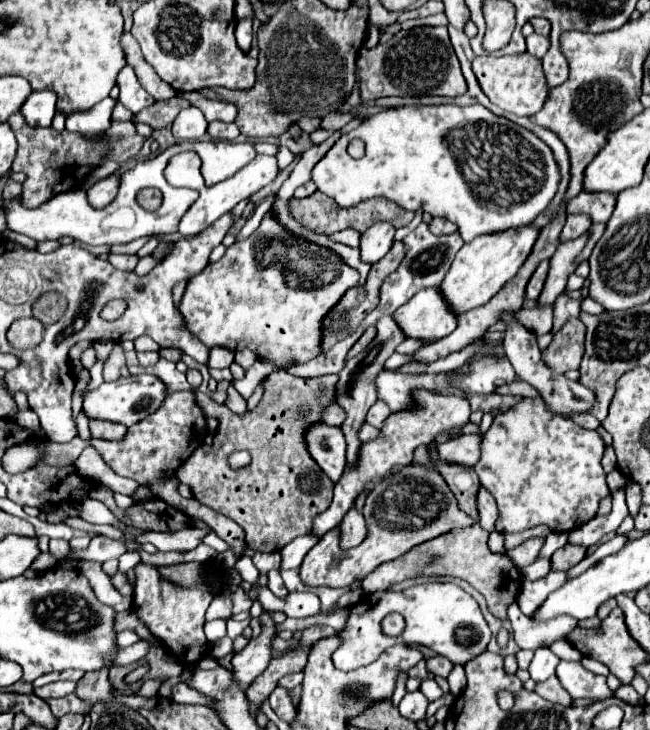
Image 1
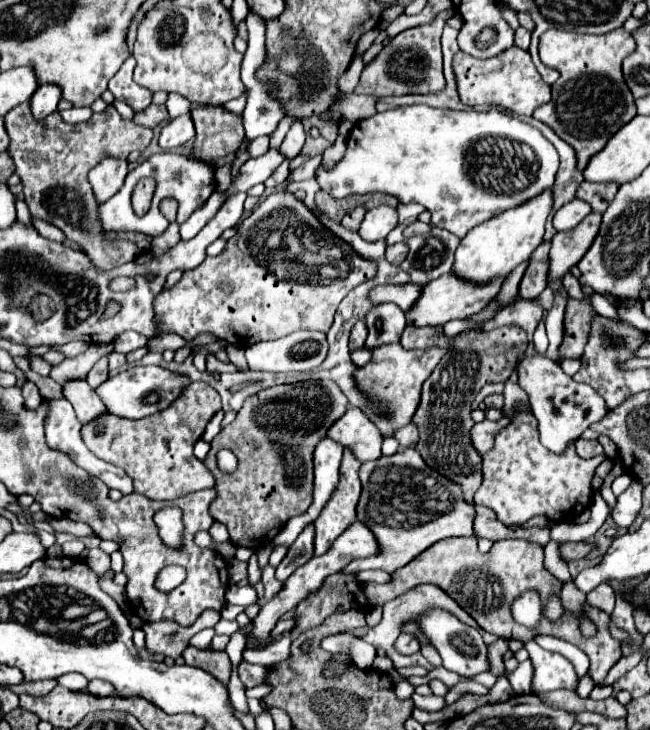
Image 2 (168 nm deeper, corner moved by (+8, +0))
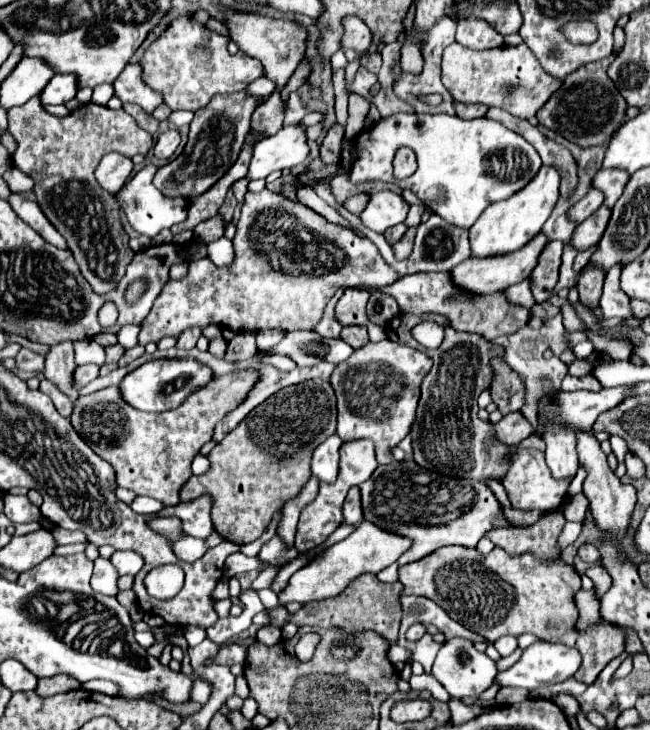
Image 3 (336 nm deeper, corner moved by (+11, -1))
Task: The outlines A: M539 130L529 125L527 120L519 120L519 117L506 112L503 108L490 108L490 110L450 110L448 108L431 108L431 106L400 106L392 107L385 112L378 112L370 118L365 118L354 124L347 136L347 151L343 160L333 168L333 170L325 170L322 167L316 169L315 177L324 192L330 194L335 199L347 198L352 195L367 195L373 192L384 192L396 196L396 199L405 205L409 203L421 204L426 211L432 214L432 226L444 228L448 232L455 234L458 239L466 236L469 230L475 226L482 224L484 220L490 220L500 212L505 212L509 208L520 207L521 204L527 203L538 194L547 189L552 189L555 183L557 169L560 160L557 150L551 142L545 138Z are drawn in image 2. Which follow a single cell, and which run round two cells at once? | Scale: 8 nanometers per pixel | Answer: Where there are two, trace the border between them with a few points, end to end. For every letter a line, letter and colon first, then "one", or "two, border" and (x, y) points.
A: one

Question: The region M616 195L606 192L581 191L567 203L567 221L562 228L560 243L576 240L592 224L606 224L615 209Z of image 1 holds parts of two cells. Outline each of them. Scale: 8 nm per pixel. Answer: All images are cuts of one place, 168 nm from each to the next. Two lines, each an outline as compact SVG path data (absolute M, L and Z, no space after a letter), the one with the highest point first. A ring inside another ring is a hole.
M581 191L568 200L566 211L569 215L586 214L592 224L606 224L612 216L615 204L616 195Z
M567 214L567 221L565 221L559 238L560 243L568 242L568 240L576 240L576 238L582 236L584 232L587 232L591 225L592 222L586 214Z

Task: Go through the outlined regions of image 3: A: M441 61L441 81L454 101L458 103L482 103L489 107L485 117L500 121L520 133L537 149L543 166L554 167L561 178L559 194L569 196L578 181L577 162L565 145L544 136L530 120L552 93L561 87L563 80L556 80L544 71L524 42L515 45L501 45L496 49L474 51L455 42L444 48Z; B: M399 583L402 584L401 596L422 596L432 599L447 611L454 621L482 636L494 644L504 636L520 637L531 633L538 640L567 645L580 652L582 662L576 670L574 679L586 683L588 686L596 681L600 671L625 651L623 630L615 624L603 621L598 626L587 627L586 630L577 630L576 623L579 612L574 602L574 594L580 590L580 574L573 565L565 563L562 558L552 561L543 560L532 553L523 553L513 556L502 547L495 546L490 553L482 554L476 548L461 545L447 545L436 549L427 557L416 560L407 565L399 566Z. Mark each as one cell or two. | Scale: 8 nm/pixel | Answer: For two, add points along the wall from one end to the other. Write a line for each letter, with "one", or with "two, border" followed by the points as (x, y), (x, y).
A: two, border (490, 108), (492, 106), (499, 106), (515, 116), (528, 120)
B: one

